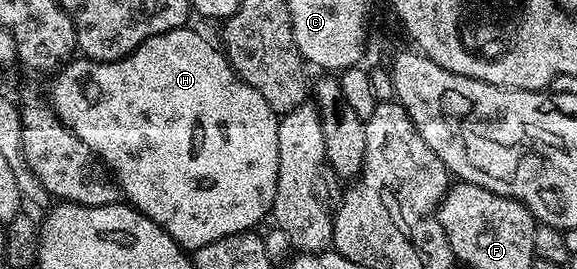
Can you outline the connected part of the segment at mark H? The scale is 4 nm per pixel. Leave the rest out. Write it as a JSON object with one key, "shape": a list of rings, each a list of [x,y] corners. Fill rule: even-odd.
{"shape":[[[191,27],[174,29],[151,37],[145,43],[138,45],[128,57],[122,57],[116,61],[72,59],[51,79],[49,104],[51,110],[61,119],[61,123],[65,123],[65,127],[69,127],[69,131],[77,135],[77,139],[81,139],[81,143],[85,143],[85,147],[89,147],[92,154],[110,169],[111,176],[119,184],[120,194],[126,198],[131,208],[139,210],[153,223],[157,223],[157,227],[165,230],[184,251],[194,251],[217,239],[225,239],[229,235],[254,230],[255,224],[266,213],[268,216],[274,210],[277,195],[277,163],[279,162],[277,151],[279,117],[271,110],[269,103],[265,103],[265,99],[261,99],[261,95],[253,91],[253,87],[249,87],[249,83],[242,81],[233,72],[227,61],[227,54],[222,48],[216,42],[214,45],[213,42],[206,41],[201,34],[194,33]]]}

